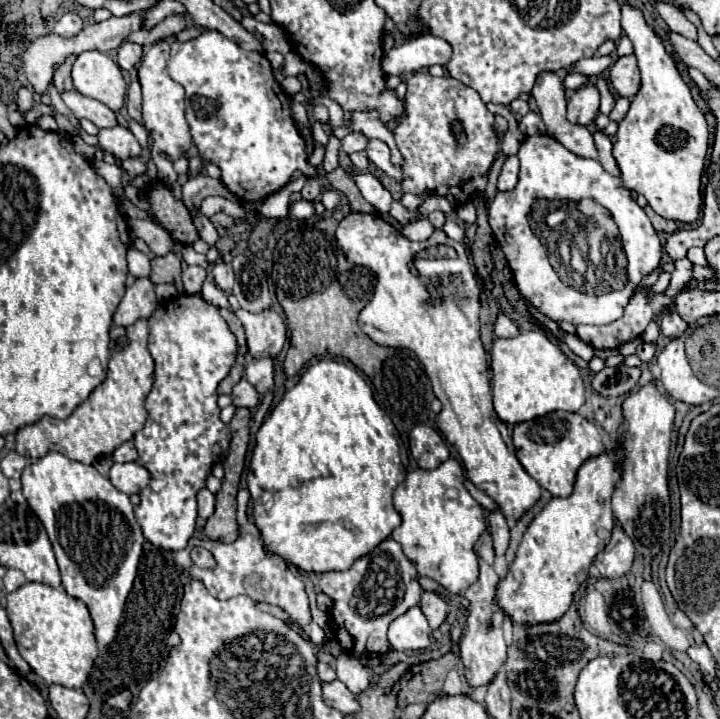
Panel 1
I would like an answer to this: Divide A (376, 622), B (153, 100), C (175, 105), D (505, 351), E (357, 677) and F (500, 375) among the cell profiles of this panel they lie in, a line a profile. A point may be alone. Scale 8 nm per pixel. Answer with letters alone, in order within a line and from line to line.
A
B C
D F
E

